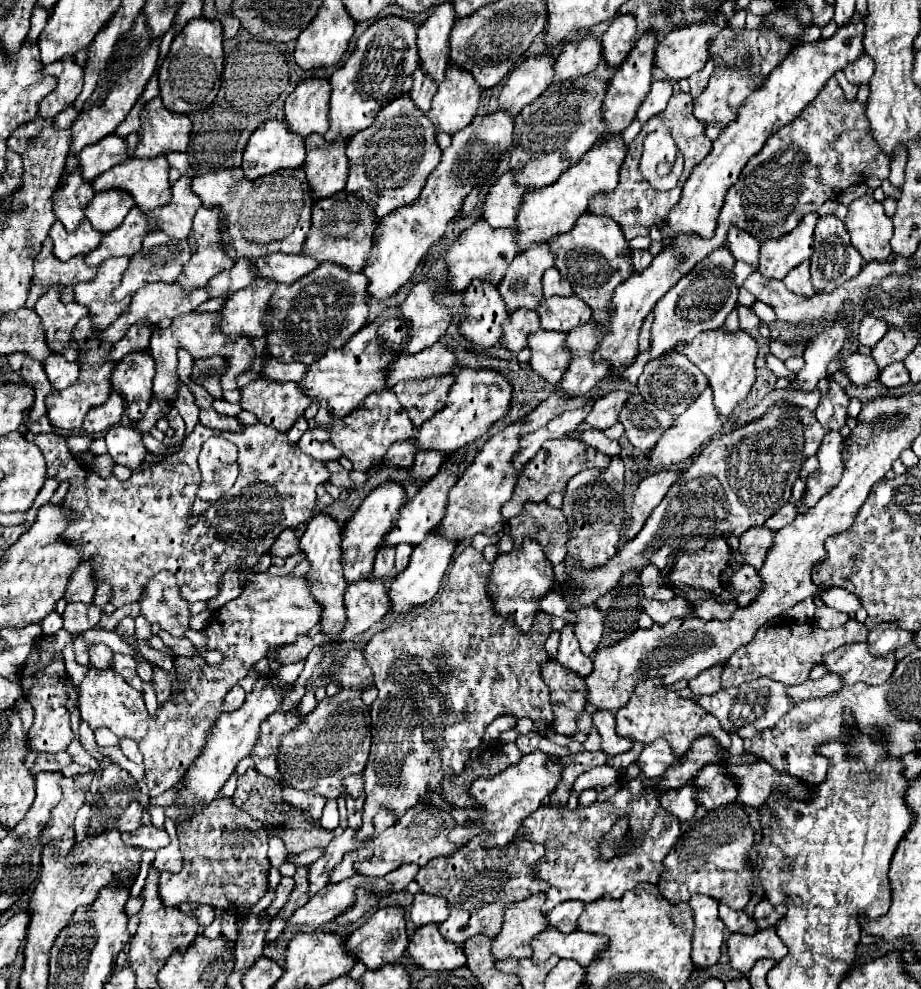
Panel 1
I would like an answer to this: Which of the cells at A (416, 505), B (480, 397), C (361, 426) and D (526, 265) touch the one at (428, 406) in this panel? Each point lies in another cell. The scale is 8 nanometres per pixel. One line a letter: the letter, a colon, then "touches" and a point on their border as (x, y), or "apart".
A: apart
B: touches (444, 404)
C: touches (404, 408)
D: apart

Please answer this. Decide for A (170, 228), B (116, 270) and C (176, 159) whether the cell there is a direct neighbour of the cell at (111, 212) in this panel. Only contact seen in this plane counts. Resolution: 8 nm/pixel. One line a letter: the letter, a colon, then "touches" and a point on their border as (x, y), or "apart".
A: apart
B: apart
C: apart

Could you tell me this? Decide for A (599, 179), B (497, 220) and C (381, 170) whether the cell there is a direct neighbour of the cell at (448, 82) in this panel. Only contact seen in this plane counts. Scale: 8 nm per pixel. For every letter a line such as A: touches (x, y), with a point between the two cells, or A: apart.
A: apart
B: apart
C: touches (431, 122)

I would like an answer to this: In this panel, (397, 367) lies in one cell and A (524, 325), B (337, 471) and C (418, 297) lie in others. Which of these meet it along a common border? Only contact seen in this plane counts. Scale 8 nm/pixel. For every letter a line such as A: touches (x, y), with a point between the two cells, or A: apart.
A: apart
B: apart
C: touches (420, 351)

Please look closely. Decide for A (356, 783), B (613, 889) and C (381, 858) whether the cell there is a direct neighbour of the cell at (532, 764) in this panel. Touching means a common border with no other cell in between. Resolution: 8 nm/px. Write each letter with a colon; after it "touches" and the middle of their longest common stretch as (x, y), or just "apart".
A: apart
B: touches (526, 817)
C: touches (449, 839)

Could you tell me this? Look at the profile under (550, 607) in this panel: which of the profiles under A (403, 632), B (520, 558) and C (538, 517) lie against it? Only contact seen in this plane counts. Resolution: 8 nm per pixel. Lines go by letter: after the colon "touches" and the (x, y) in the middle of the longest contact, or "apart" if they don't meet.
A: touches (545, 612)
B: touches (541, 598)
C: apart

